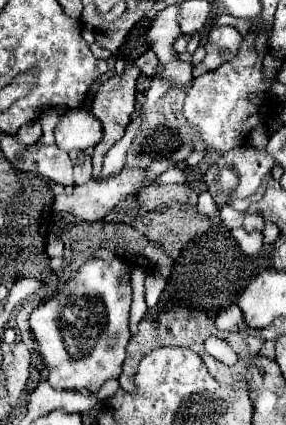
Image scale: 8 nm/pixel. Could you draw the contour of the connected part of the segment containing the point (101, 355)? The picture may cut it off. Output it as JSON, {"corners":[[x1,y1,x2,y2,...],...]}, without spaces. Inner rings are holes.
{"corners":[[101,257,87,259,77,275,63,283,55,295,33,309,31,313,31,331,37,341,43,363,49,369,49,379,55,389,79,389,85,387,91,393,97,393,107,379,117,379,121,375,121,365,125,361,125,347,131,339,129,333,129,309,131,309,131,287,129,287,129,265,113,257,111,261]]}

